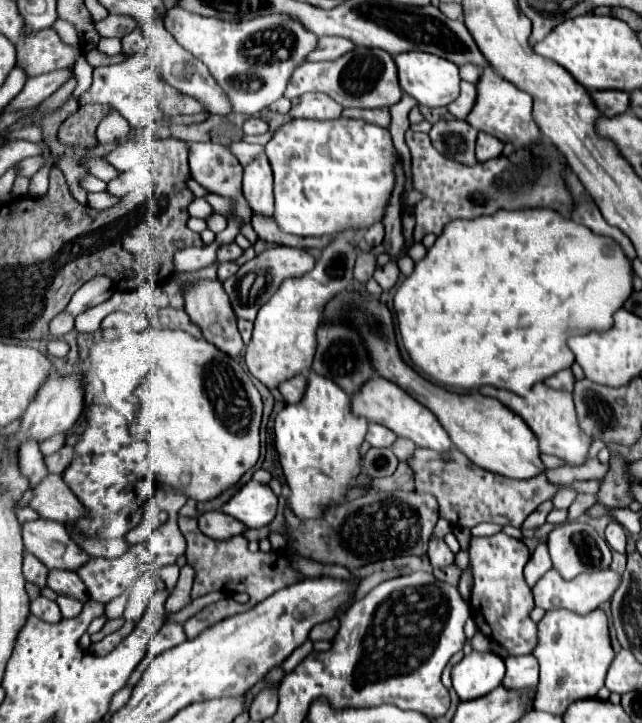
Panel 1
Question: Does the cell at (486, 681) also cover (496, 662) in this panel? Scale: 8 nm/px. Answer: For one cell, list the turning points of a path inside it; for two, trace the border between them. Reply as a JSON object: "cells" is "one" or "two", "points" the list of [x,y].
{"cells":"one","points":[[488,681]]}

